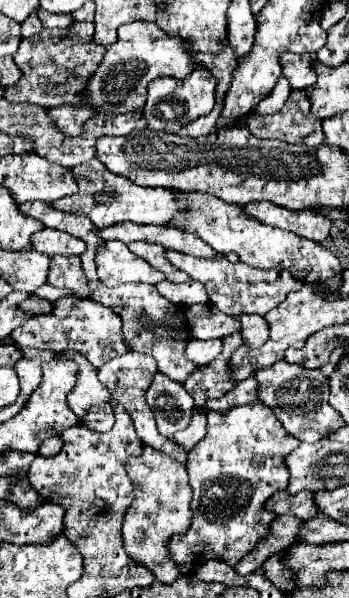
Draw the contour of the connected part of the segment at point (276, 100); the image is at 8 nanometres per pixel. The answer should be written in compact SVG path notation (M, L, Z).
M280 76L280 80L276 82L276 86L274 86L274 90L268 94L268 98L264 98L264 100L256 106L256 112L258 112L258 114L274 114L274 112L278 112L278 110L284 106L284 102L286 102L290 90L292 90L292 88L290 88L288 80L286 80L284 76Z

